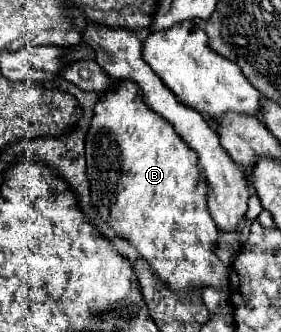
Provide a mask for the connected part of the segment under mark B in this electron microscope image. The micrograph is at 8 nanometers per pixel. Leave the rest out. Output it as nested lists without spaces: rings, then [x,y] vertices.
[[[124,79],[124,81],[116,81],[116,93],[104,93],[98,103],[94,105],[94,117],[90,121],[90,127],[88,127],[88,133],[86,133],[86,173],[88,173],[88,179],[90,179],[90,189],[92,189],[92,203],[98,211],[98,215],[106,221],[110,221],[110,227],[120,235],[124,237],[126,241],[130,241],[132,245],[136,245],[136,249],[140,251],[140,255],[148,261],[148,265],[154,269],[154,273],[174,291],[192,291],[192,289],[198,289],[198,287],[214,287],[214,289],[224,289],[226,281],[228,281],[228,271],[230,267],[220,263],[218,257],[214,255],[214,243],[218,239],[218,227],[214,225],[214,219],[208,211],[208,193],[206,193],[206,183],[204,183],[204,177],[202,177],[202,171],[198,167],[198,155],[194,149],[190,149],[182,137],[174,131],[174,127],[164,121],[164,117],[160,117],[158,113],[154,113],[152,109],[148,109],[148,105],[144,103],[144,97],[142,97],[142,91],[140,87],[130,81],[130,79]]]

